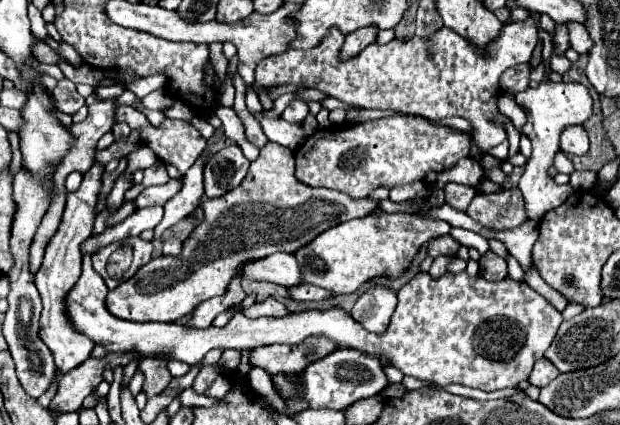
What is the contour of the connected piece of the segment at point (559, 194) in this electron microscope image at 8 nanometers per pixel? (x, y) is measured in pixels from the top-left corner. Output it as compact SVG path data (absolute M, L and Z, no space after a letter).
M542 81L538 87L530 87L522 93L516 93L518 105L526 111L526 125L520 133L528 135L532 141L532 155L526 163L526 171L518 183L518 189L524 193L526 211L532 221L540 221L544 213L562 205L572 193L572 185L556 185L552 177L548 177L548 169L552 167L554 153L560 149L560 131L568 125L584 123L592 115L592 97L590 91L582 83L554 83Z

